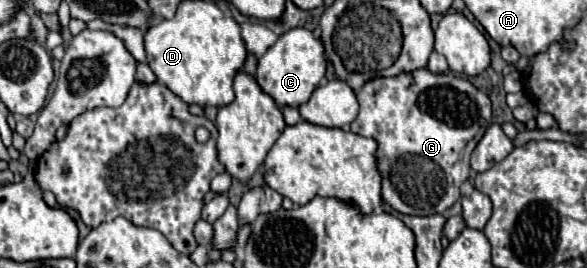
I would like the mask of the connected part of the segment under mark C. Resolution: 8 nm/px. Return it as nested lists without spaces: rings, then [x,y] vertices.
[[[292,28],[286,34],[282,34],[278,42],[272,48],[268,48],[266,54],[258,60],[256,82],[268,96],[274,98],[274,102],[280,108],[284,106],[298,108],[318,88],[318,84],[324,78],[324,72],[326,72],[326,60],[322,52],[322,42],[316,40],[310,30]]]

